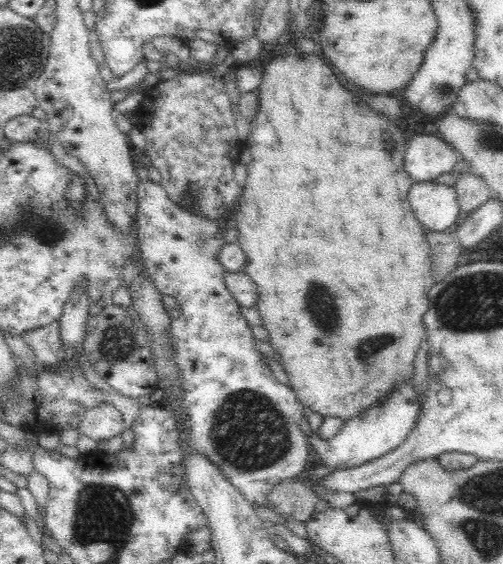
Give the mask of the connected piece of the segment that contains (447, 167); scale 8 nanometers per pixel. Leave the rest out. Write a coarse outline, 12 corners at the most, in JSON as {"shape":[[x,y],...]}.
{"shape":[[436,134],[407,142],[414,183],[455,171],[460,156]]}

